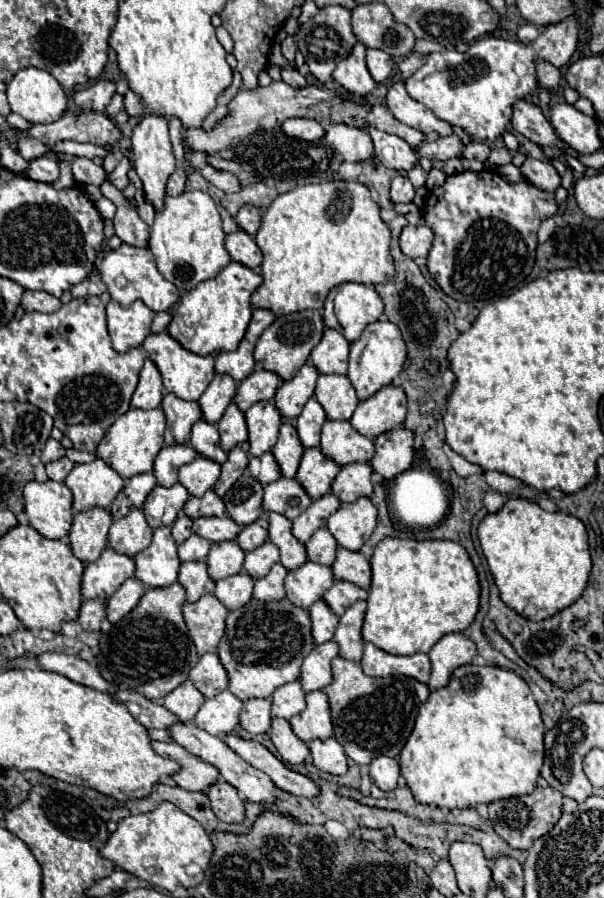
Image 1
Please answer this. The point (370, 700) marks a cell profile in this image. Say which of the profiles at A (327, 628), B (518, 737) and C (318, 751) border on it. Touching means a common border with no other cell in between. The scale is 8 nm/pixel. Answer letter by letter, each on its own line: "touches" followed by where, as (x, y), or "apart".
A: apart
B: touches (413, 724)
C: touches (342, 747)

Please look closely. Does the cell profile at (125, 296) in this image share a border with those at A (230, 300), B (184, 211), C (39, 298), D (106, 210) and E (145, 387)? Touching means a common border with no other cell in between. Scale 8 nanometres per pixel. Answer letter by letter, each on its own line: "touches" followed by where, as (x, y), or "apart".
A: touches (176, 303)
B: touches (162, 273)
C: apart
D: apart
E: apart

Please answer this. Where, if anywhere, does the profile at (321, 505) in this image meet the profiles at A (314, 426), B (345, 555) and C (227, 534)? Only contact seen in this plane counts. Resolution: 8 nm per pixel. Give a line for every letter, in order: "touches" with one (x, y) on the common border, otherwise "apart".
A: apart
B: apart
C: apart

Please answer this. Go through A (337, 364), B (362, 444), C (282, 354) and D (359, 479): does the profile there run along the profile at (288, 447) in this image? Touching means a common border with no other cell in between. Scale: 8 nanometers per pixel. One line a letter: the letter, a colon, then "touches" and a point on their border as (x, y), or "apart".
A: apart
B: apart
C: apart
D: apart

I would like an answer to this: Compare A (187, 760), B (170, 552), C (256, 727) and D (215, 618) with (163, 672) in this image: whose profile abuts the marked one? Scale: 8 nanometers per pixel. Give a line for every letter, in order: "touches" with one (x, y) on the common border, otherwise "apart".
A: apart
B: touches (161, 587)
C: apart
D: touches (188, 631)

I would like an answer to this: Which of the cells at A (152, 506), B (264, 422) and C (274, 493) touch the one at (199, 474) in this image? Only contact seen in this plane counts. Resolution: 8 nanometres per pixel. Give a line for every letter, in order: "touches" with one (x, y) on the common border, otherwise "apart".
A: touches (185, 487)
B: apart
C: apart

